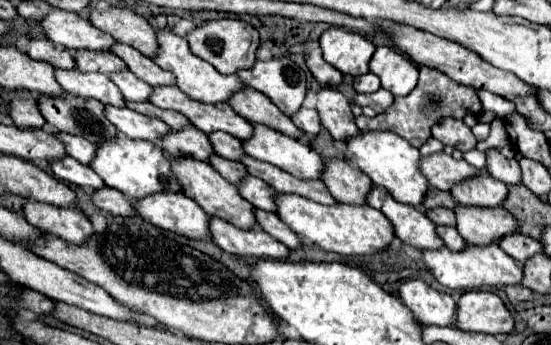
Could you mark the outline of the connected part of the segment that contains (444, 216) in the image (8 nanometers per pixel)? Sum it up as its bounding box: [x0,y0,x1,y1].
[426,208,456,226]

